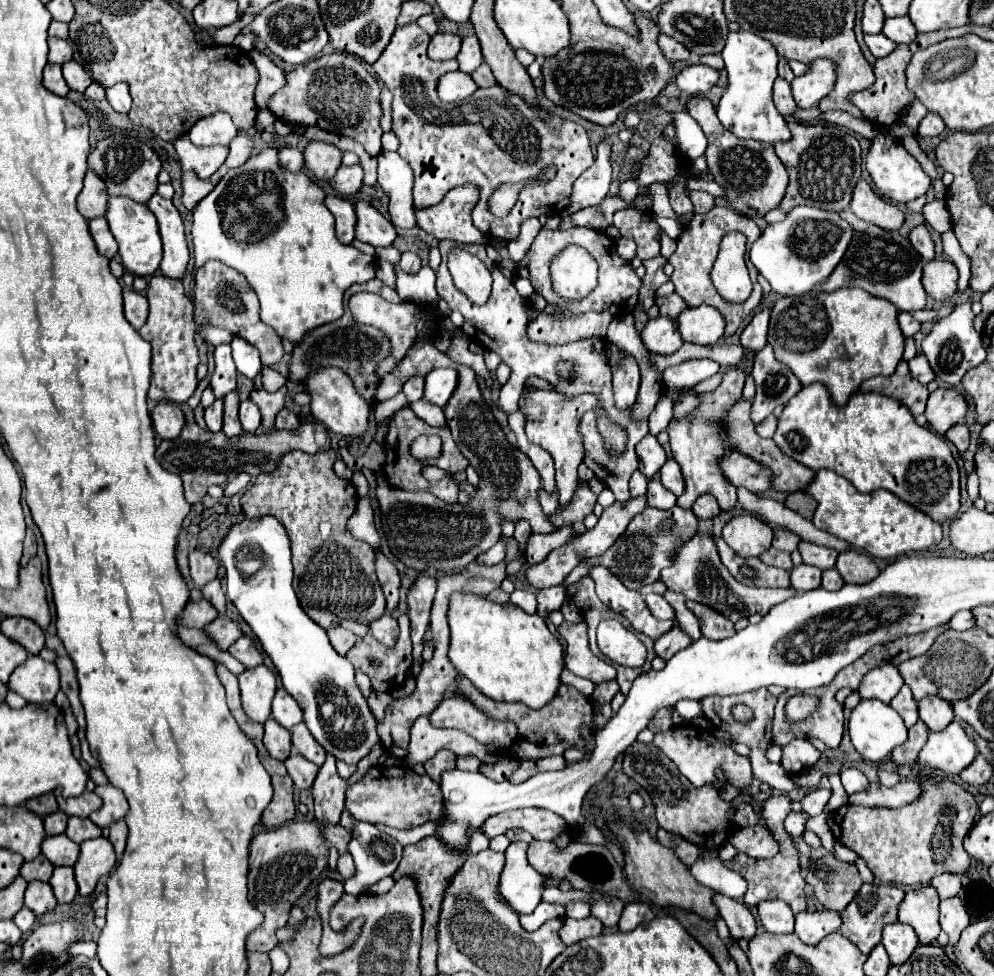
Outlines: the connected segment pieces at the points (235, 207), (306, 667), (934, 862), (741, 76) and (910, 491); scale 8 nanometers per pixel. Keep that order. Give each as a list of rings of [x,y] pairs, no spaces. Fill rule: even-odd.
[[[272,148],[262,150],[256,156],[250,156],[246,164],[240,168],[230,170],[220,184],[194,208],[192,216],[192,242],[194,242],[194,258],[196,266],[204,266],[208,260],[218,260],[226,264],[228,268],[234,268],[236,272],[244,274],[252,290],[258,294],[260,300],[260,318],[270,324],[278,336],[288,338],[290,342],[302,340],[302,336],[316,328],[322,326],[324,322],[334,322],[342,316],[342,296],[344,290],[348,290],[356,282],[366,282],[374,278],[376,262],[372,256],[362,254],[354,246],[344,246],[336,234],[334,234],[334,216],[330,210],[324,206],[324,190],[316,186],[306,172],[290,172],[280,166],[278,154]],[[272,176],[278,184],[278,194],[282,196],[280,200],[280,210],[282,218],[274,220],[272,210],[258,208],[254,206],[254,200],[260,196],[266,196],[264,188],[264,178]],[[232,182],[240,182],[240,190],[232,190]]]
[[[274,516],[242,518],[236,522],[218,546],[218,560],[226,568],[228,600],[238,608],[240,616],[248,622],[264,652],[274,662],[282,684],[290,696],[300,704],[304,722],[316,742],[326,752],[344,760],[346,764],[358,764],[374,744],[380,742],[376,732],[376,720],[354,680],[354,666],[348,658],[340,656],[328,636],[314,620],[302,610],[292,588],[292,552],[290,538]],[[242,546],[258,548],[260,568],[256,574],[244,574],[238,566],[238,552]]]
[[[930,776],[922,778],[924,794],[912,804],[906,804],[902,808],[866,808],[856,804],[846,804],[846,812],[840,820],[840,834],[838,842],[846,848],[854,850],[872,870],[874,878],[888,884],[930,884],[930,880],[938,874],[952,872],[952,874],[964,874],[970,866],[970,856],[962,848],[962,840],[968,834],[968,830],[974,824],[974,816],[978,812],[976,802],[968,790],[954,784],[948,778],[942,776]]]
[[[730,32],[728,42],[722,50],[722,58],[728,72],[728,88],[718,104],[718,118],[724,128],[746,140],[760,140],[768,144],[790,140],[786,120],[772,102],[772,84],[778,76],[778,54],[774,46],[752,32]]]
[[[822,384],[804,386],[798,396],[794,396],[786,406],[782,416],[778,418],[778,430],[774,434],[774,442],[782,448],[784,454],[802,462],[804,466],[816,470],[832,470],[850,480],[858,492],[874,492],[874,490],[890,490],[900,500],[912,504],[926,516],[936,522],[956,520],[960,510],[960,478],[958,464],[950,452],[948,442],[934,434],[926,426],[918,426],[910,410],[898,400],[890,400],[882,394],[874,392],[856,392],[850,396],[848,404],[836,408],[830,404],[828,390]]]

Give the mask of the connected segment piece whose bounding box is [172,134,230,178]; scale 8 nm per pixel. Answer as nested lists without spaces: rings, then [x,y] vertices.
[[[186,134],[174,140],[172,144],[176,148],[176,154],[180,156],[182,170],[194,170],[198,172],[198,176],[204,176],[204,178],[208,178],[214,170],[218,170],[230,152],[229,147],[221,145],[210,146],[210,148],[194,146]]]

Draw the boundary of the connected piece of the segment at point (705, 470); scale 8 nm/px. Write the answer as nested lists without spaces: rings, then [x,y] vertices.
[[[740,368],[726,370],[722,384],[714,392],[706,392],[700,396],[700,406],[694,410],[694,416],[688,416],[680,422],[670,422],[668,426],[672,454],[674,454],[674,460],[682,468],[684,482],[686,482],[686,490],[676,502],[684,510],[690,510],[694,500],[698,500],[698,496],[702,494],[714,496],[722,510],[732,510],[736,504],[736,488],[722,476],[720,466],[718,466],[718,458],[722,458],[722,454],[730,450],[720,422],[726,416],[728,408],[742,396],[744,378],[746,374]]]

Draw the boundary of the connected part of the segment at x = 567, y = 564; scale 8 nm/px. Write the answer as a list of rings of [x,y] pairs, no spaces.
[[[646,496],[630,498],[626,504],[624,504],[624,502],[614,502],[612,506],[604,508],[598,524],[596,524],[592,530],[576,536],[572,542],[568,542],[568,544],[552,550],[546,560],[530,566],[530,568],[526,570],[526,580],[528,580],[534,588],[538,588],[538,590],[542,590],[542,588],[552,588],[552,586],[562,584],[562,582],[566,580],[566,576],[572,572],[572,568],[578,566],[580,560],[590,558],[590,556],[600,556],[600,554],[604,554],[604,552],[616,542],[616,538],[626,530],[626,526],[630,524],[630,520],[632,520],[638,512],[642,512],[644,508],[646,508]]]

